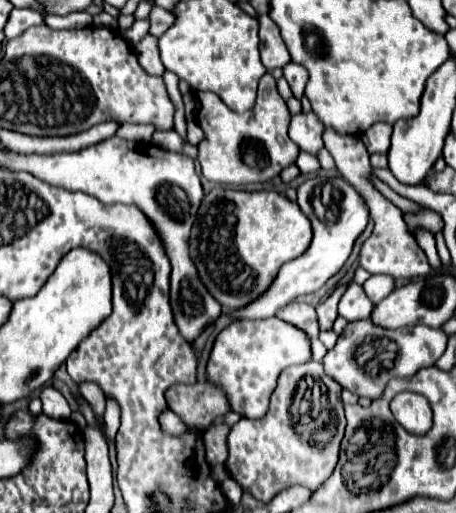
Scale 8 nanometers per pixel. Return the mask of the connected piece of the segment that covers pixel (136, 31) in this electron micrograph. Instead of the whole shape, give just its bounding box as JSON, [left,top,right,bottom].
[123,18,149,46]

